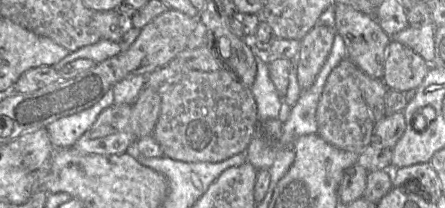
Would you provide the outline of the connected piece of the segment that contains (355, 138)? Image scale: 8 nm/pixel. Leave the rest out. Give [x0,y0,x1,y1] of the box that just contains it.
[316,56,375,153]

